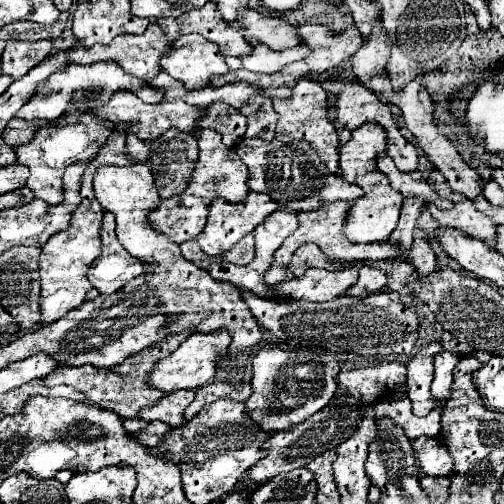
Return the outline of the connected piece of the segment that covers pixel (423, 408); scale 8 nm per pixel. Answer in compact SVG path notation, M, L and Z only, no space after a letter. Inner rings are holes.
M438 342L428 344L406 364L408 398L412 400L412 410L418 416L426 416L432 410L432 404L436 404L430 394L430 384L432 384L432 376L434 376L432 360L440 352L440 348L442 348L442 344L438 344Z

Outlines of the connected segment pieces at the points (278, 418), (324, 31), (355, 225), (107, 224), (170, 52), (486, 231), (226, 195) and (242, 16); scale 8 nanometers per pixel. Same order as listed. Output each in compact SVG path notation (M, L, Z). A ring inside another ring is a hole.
M264 348L256 354L252 364L252 394L246 400L246 412L250 420L254 420L264 432L292 428L322 410L334 396L336 376L340 372L340 366L332 354L312 352L308 348L298 348L296 352Z
M312 24L296 26L296 32L310 48L306 64L312 74L322 74L326 70L332 70L342 60L348 60L362 46L362 34L356 26L346 28L338 36L324 26L312 26Z
M364 124L352 132L352 138L340 150L340 178L350 184L358 184L364 190L362 198L352 202L344 222L344 236L354 244L384 242L396 228L400 216L402 194L392 190L388 178L376 168L376 156L386 152L386 132L376 124Z
M104 212L100 233L102 254L94 260L94 264L88 270L88 280L104 296L118 292L130 280L146 272L146 264L142 260L124 252L124 248L120 246L116 237L115 227L116 222L112 212Z
M186 34L174 40L162 54L160 66L188 90L204 88L212 74L226 74L230 70L216 44L196 34Z
M457 193L456 202L450 210L440 210L436 204L428 204L426 210L434 216L434 220L438 220L444 226L456 226L460 228L464 234L474 236L478 240L484 240L490 248L494 248L494 238L496 238L496 226L492 222L492 218L488 218L486 214L478 212L476 206L465 200L466 198Z
M202 130L198 138L198 146L200 146L200 158L196 162L196 168L192 170L186 190L178 196L162 198L158 206L148 212L150 226L156 232L164 234L174 244L192 240L202 232L206 224L206 216L208 216L208 206L214 198L224 198L228 202L240 202L250 192L246 164L236 156L234 148L224 146L222 136L216 130Z
M242 8L234 22L246 36L256 38L258 42L270 46L272 50L284 50L300 44L292 26L288 26L282 18L262 16L250 8Z

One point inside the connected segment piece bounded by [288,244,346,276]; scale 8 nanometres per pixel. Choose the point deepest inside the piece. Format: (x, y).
(308, 255)

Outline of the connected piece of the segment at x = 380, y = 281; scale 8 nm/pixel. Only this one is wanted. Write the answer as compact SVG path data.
M360 266L360 276L358 276L358 282L346 292L348 296L358 296L358 298L364 298L368 294L374 294L376 290L384 288L386 286L386 280L388 276L378 270L378 268L370 268L370 266Z

